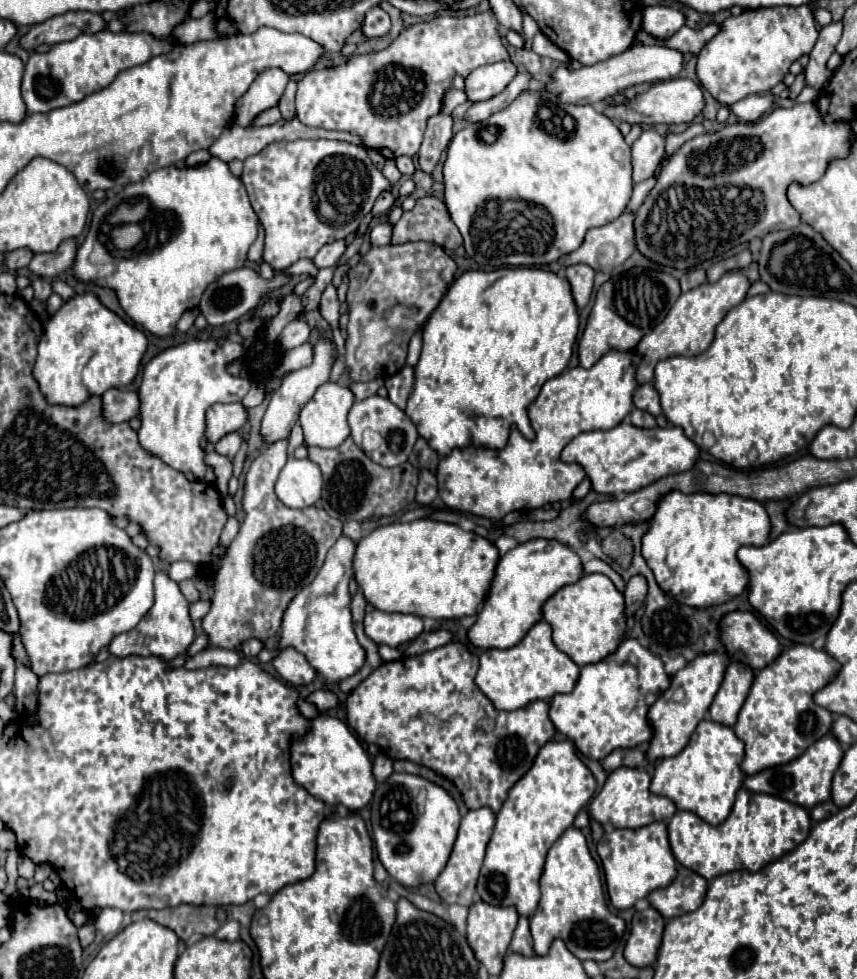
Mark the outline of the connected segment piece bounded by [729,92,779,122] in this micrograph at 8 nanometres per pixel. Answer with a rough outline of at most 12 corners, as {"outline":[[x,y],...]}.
{"outline":[[767,92],[731,104],[741,122],[755,122],[779,102]]}

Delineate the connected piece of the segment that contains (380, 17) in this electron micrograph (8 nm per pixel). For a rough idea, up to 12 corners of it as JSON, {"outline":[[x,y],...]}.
{"outline":[[383,8],[365,14],[361,32],[369,40],[391,30],[391,18]]}

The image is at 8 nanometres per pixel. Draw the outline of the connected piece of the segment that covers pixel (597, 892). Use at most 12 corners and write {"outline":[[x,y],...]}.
{"outline":[[579,828],[549,848],[529,918],[535,954],[561,938],[609,960],[625,922],[605,906]]}

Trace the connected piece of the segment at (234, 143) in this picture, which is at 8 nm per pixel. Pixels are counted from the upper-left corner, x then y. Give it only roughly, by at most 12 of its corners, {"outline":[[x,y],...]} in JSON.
{"outline":[[297,118],[271,126],[229,126],[209,154],[231,162],[281,140],[341,140],[359,136],[309,128]]}

